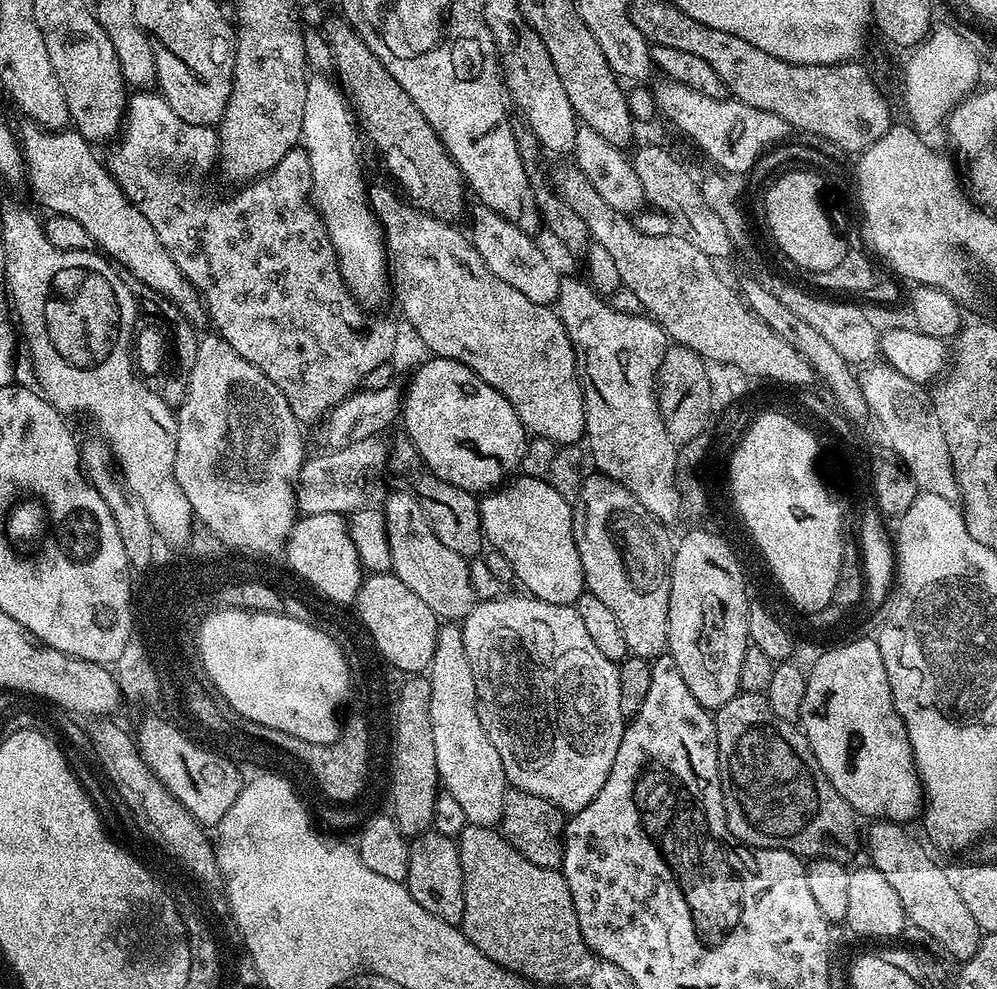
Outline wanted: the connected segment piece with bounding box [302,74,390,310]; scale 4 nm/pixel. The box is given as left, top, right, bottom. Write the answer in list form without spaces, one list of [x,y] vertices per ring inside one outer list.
[[[324,74],[309,75],[306,106],[302,106],[302,147],[310,158],[312,198],[330,234],[346,286],[361,305],[376,310],[390,292],[384,231],[368,206],[369,187],[364,184],[360,156],[356,153],[358,128],[353,113],[337,83],[328,78]]]

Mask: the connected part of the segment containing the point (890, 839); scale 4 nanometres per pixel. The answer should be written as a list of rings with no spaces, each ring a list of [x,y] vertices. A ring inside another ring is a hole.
[[[877,820],[869,823],[868,837],[863,837],[862,844],[868,847],[871,867],[883,874],[886,882],[898,893],[902,901],[904,919],[920,932],[925,932],[942,951],[953,956],[956,962],[963,962],[974,958],[980,945],[981,931],[978,922],[974,922],[974,914],[962,902],[962,894],[955,879],[948,877],[948,872],[942,865],[936,864],[923,843],[919,844],[905,825],[895,824],[889,820]]]

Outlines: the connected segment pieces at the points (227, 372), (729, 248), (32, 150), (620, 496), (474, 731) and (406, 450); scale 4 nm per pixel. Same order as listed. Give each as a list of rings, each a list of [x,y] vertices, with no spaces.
[[[219,334],[211,335],[208,337],[205,335],[201,339],[194,362],[187,369],[188,389],[184,395],[184,400],[176,412],[178,446],[176,447],[176,461],[174,462],[174,478],[178,482],[182,494],[186,494],[186,498],[190,502],[193,517],[199,523],[201,520],[209,528],[208,532],[213,537],[220,539],[223,543],[229,543],[238,547],[246,546],[247,549],[254,551],[270,551],[273,545],[279,545],[284,548],[288,535],[291,534],[292,527],[294,527],[298,519],[294,481],[299,476],[300,468],[304,465],[306,459],[304,436],[300,433],[302,425],[296,419],[296,415],[290,410],[290,402],[286,402],[282,390],[278,390],[278,386],[274,386],[274,382],[270,382],[270,378],[266,374],[262,374],[250,362],[246,362],[246,358],[242,358],[242,354],[238,354],[238,350],[234,350],[234,346],[230,346]]]
[[[644,144],[630,159],[639,181],[645,191],[647,203],[659,212],[667,213],[679,235],[686,237],[702,254],[713,258],[732,256],[734,249],[730,235],[726,234],[725,223],[710,210],[700,189],[700,180],[688,173],[688,168],[676,156],[671,156],[664,148],[656,144]]]
[[[24,122],[24,125],[18,128],[18,143],[24,157],[28,180],[32,183],[32,192],[42,207],[49,208],[47,211],[57,216],[74,218],[74,222],[79,222],[86,229],[86,234],[90,234],[92,244],[105,257],[115,261],[123,271],[134,274],[134,278],[146,282],[146,286],[150,286],[150,290],[154,290],[159,296],[165,296],[167,300],[174,302],[174,306],[178,306],[180,313],[192,325],[200,326],[200,323],[205,323],[204,301],[196,293],[196,287],[184,277],[182,270],[178,270],[174,258],[170,258],[158,234],[154,234],[154,226],[146,222],[146,214],[142,214],[142,210],[132,205],[130,198],[118,186],[112,173],[108,171],[105,161],[99,160],[92,153],[93,145],[89,141],[75,130],[49,130],[41,128],[39,124]]]
[[[588,474],[580,485],[580,495],[574,504],[572,513],[574,542],[582,558],[584,586],[587,591],[599,598],[605,606],[610,606],[618,626],[622,626],[622,635],[631,655],[643,660],[653,661],[669,651],[668,647],[668,607],[672,589],[672,554],[674,540],[668,537],[669,529],[655,520],[617,480],[603,474]]]
[[[456,622],[441,623],[436,639],[434,658],[430,665],[430,726],[434,730],[434,758],[443,791],[448,792],[450,798],[458,802],[458,806],[462,806],[469,824],[487,828],[499,825],[504,809],[504,795],[510,785],[506,770],[502,770],[502,758],[498,758],[498,750],[494,750],[494,742],[490,742],[486,730],[482,730],[482,722],[476,713],[474,676],[466,658],[466,646],[462,642],[462,627]]]
[[[400,434],[400,437],[398,437],[396,441],[391,441],[388,449],[386,472],[387,475],[392,475],[392,480],[396,483],[393,485],[395,485],[397,489],[409,492],[418,502],[418,506],[422,506],[422,510],[430,522],[430,530],[434,530],[434,534],[438,534],[438,542],[442,542],[449,550],[454,550],[454,554],[465,558],[476,558],[481,555],[486,541],[484,539],[484,527],[480,521],[479,499],[477,499],[473,493],[462,490],[458,486],[450,486],[450,482],[439,480],[438,477],[429,470],[428,463],[420,457],[418,450],[414,446],[414,442],[408,439],[407,435]]]

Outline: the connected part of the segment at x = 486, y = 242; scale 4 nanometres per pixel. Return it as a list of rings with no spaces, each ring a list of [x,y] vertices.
[[[481,204],[475,207],[472,212],[470,239],[483,261],[486,262],[487,268],[498,275],[502,282],[509,283],[514,290],[525,294],[530,302],[536,302],[538,305],[553,305],[562,278],[533,241],[535,239],[529,233],[522,231],[520,227],[514,226],[508,219],[502,218],[496,211],[490,210],[489,207]]]

